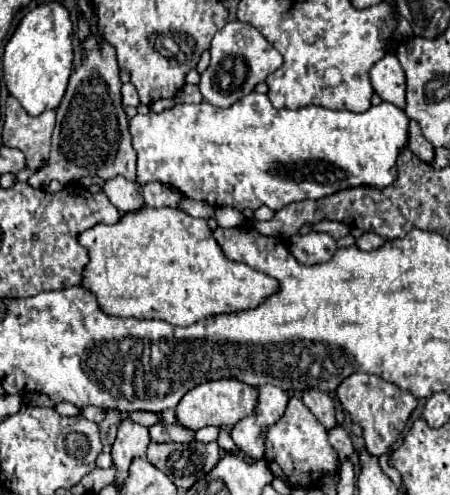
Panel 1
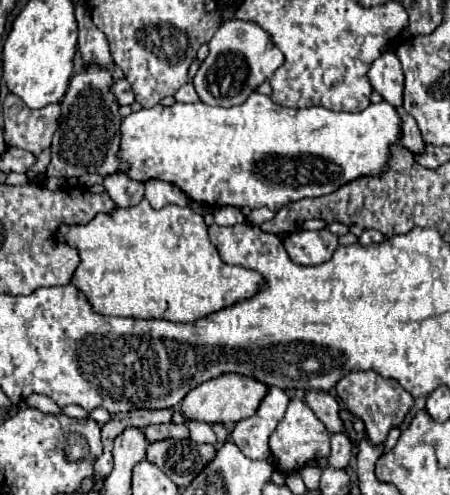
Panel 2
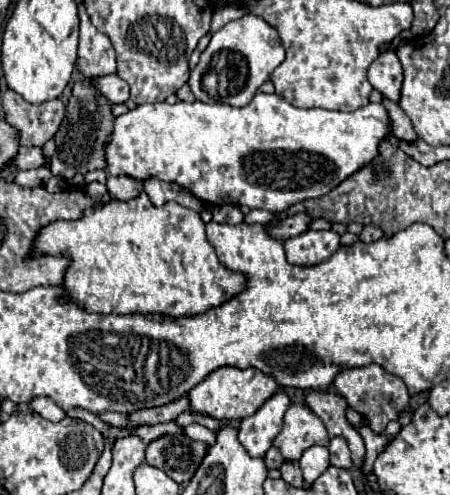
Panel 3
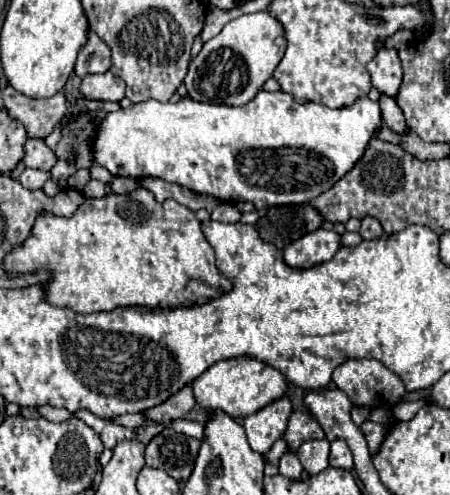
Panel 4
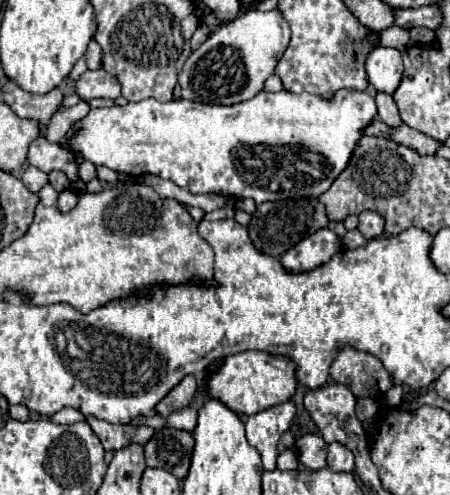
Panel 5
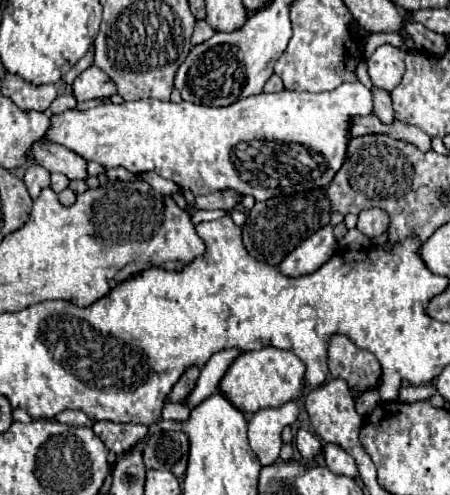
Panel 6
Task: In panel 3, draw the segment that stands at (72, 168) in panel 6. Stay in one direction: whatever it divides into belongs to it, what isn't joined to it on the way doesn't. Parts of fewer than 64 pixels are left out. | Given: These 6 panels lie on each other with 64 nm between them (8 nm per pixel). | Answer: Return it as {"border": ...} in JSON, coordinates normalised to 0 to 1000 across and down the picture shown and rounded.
{"border":[[[44,295],[36,319],[22,323],[22,335],[40,339],[40,343],[89,339],[89,335],[98,335],[98,331],[102,331],[102,323],[98,323],[93,299],[53,299],[53,295]]]}

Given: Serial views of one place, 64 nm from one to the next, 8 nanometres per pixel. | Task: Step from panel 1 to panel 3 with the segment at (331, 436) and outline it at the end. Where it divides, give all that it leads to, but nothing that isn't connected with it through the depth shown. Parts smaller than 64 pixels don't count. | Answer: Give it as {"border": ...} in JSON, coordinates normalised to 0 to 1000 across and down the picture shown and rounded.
{"border":[[[756,881],[738,885],[733,889],[733,937],[747,941],[747,945],[778,945],[782,941],[782,929],[778,929],[778,905],[773,905],[773,893]]]}

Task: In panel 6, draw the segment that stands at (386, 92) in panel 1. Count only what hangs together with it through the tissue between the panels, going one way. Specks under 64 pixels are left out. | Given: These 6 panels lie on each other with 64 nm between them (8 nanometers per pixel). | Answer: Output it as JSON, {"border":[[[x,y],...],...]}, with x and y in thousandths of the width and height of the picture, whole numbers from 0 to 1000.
{"border":[[[853,89],[818,117],[818,149],[836,178],[871,186],[889,170],[898,149],[898,109],[898,101]]]}

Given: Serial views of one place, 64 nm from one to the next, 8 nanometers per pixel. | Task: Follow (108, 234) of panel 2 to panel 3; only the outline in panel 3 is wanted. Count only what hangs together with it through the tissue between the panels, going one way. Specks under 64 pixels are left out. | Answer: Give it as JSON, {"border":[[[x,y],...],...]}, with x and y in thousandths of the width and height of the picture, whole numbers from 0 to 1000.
{"border":[[[320,388],[289,408],[249,404],[231,420],[204,420],[187,428],[182,444],[129,444],[124,453],[107,453],[80,481],[76,513],[151,513],[160,521],[160,537],[147,549],[142,582],[191,622],[191,630],[218,634],[360,634],[382,642],[440,638],[542,590],[551,570],[547,554],[507,545],[484,525],[480,505],[458,485],[453,448],[436,424],[409,420],[391,408],[342,420]]]}

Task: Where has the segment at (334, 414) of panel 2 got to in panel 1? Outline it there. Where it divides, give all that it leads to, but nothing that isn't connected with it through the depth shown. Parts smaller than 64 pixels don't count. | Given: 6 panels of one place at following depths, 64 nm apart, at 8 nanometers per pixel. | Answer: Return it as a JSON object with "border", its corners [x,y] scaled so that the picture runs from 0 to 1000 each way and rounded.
{"border":[[[676,788],[671,792],[671,812],[689,824],[689,832],[702,840],[702,848],[724,865],[742,865],[747,848],[742,848],[742,812],[733,808],[733,800],[724,792],[711,788]]]}

